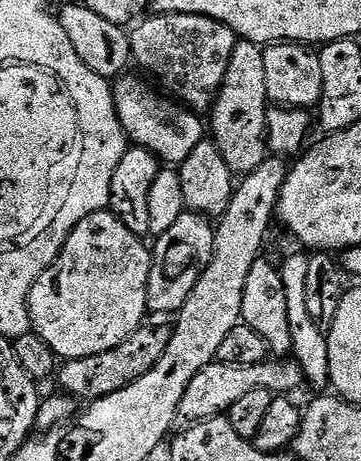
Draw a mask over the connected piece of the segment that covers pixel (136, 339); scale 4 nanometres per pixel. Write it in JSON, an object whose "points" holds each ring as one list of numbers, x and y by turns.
{"points":[[144,323,140,325,125,343,117,343,113,351,101,351,101,355,89,355,85,359,73,359,63,361,58,366,57,378,64,394,78,399,83,403,98,401,101,397,113,395,113,391,121,391,129,387,129,383,137,383,141,375,149,375,157,363,161,363,161,355,165,355,165,347,169,347,172,326,150,325]]}

